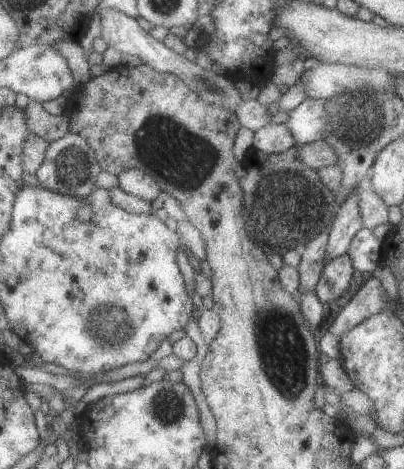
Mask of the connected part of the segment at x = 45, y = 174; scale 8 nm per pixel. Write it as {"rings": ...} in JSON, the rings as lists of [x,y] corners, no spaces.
{"rings":[[[69,131],[66,136],[49,143],[46,160],[36,174],[39,184],[49,191],[65,194],[65,197],[81,199],[90,196],[97,189],[96,180],[100,172],[104,171],[96,158],[89,142],[82,135]]]}

